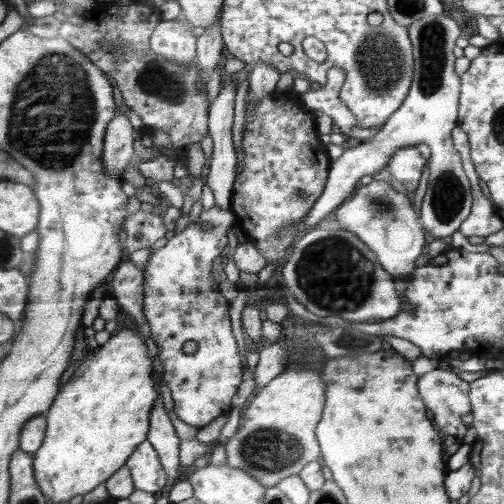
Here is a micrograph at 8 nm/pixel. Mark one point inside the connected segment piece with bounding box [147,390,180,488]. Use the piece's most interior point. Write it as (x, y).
(162, 436)

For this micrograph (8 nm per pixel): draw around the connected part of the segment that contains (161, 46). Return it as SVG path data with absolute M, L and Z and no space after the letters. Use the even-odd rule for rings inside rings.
M183 15L173 20L164 20L151 34L151 48L177 64L191 64L196 56L197 38L192 33L195 26L185 20Z

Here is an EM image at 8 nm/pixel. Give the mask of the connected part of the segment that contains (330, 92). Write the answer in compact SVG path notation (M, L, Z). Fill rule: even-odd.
M332 67L327 70L326 85L318 90L308 90L301 94L301 98L308 108L331 116L336 125L340 127L341 134L346 136L347 143L362 144L366 141L355 140L350 136L350 129L355 126L356 116L350 113L350 110L339 100L339 91L344 82L345 73L338 67Z

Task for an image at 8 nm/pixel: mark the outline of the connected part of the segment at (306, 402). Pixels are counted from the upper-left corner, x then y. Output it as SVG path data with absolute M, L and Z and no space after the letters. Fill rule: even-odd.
M310 368L286 369L253 396L244 410L240 430L224 443L228 465L247 471L266 487L297 475L308 462L320 458L315 432L326 402L326 386L318 372Z

